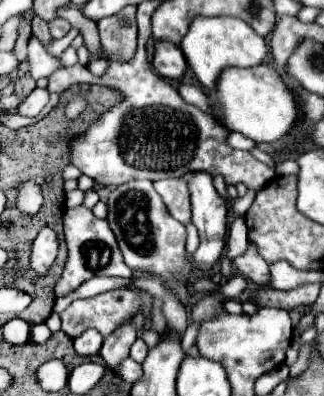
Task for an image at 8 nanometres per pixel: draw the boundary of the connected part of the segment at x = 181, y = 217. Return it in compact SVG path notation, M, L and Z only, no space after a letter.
M165 178L165 180L157 180L153 184L155 184L155 190L159 192L159 196L163 198L165 206L169 208L171 216L183 224L191 222L191 204L189 204L187 182L183 178Z

